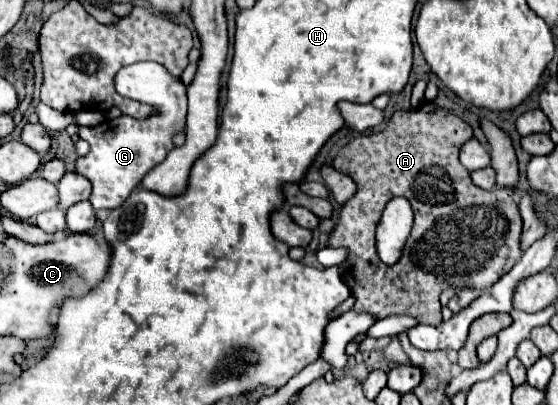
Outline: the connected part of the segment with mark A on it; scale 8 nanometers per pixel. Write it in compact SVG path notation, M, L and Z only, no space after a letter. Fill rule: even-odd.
M431 106L429 110L427 108L415 108L415 110L397 110L391 120L387 122L387 128L379 134L369 134L369 136L359 136L355 140L351 140L347 146L343 146L339 150L339 154L335 156L333 160L333 168L347 174L355 184L357 184L357 192L355 196L351 196L339 210L339 222L337 226L331 230L329 234L329 246L331 248L345 248L347 250L347 258L343 264L339 264L339 272L341 272L341 278L343 282L349 286L351 290L351 296L355 298L355 306L353 310L355 312L365 312L365 314L371 314L375 316L377 320L381 318L387 318L387 316L413 316L417 322L421 324L429 324L429 326L439 326L441 324L441 302L439 302L439 296L445 288L455 288L455 290L463 290L463 288L489 288L493 282L497 282L503 274L507 274L515 262L523 256L523 250L521 250L521 232L523 232L523 220L521 220L521 214L519 214L519 206L517 202L513 200L513 190L509 188L497 188L495 192L493 190L483 190L483 188L477 188L471 178L469 178L469 172L467 168L463 168L463 164L459 162L459 148L465 144L465 140L469 140L473 136L473 130L467 122L463 122L459 116L455 114L449 114L445 112L443 108L437 108L437 106ZM397 196L403 196L411 202L413 206L413 214L415 214L415 220L413 220L413 228L411 228L411 234L403 246L403 252L401 252L401 258L389 266L385 262L381 262L379 254L377 254L377 246L375 246L375 228L377 228L377 222L383 214L383 208L387 206L387 202L391 198L397 198Z

